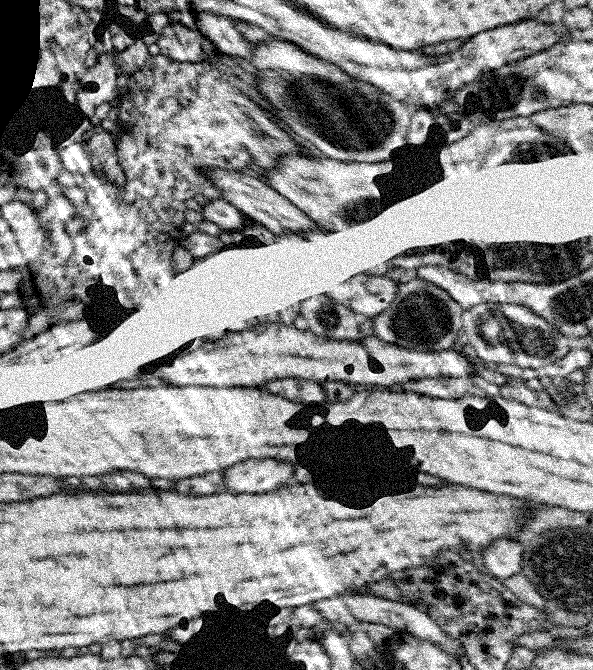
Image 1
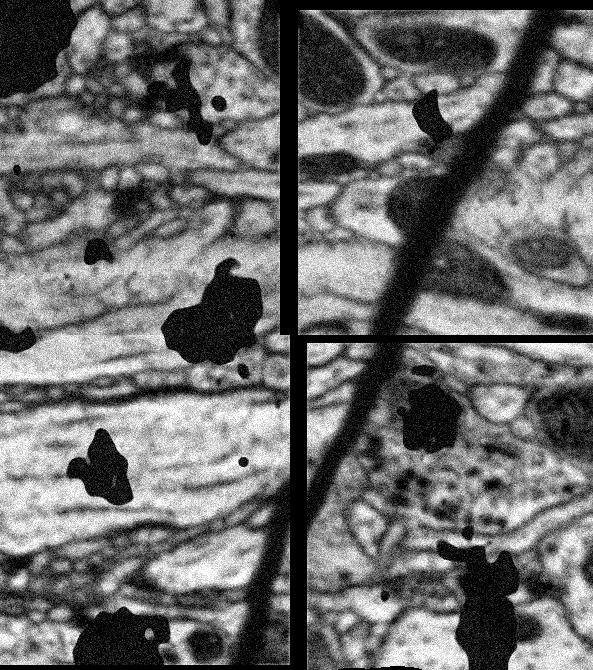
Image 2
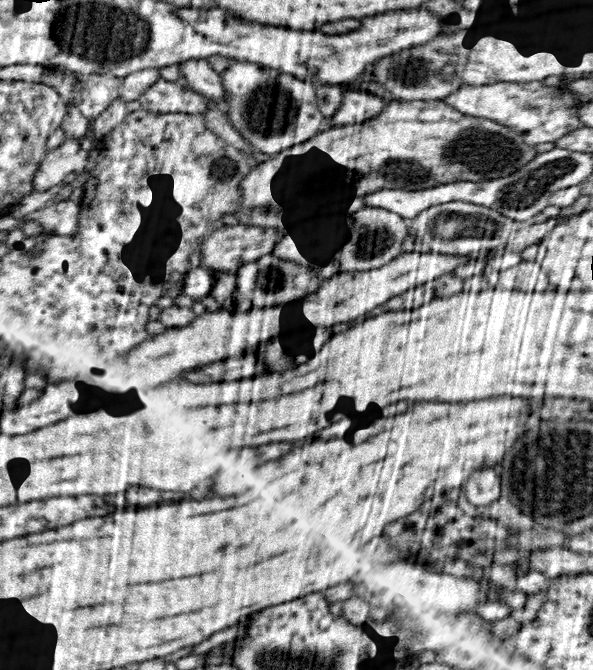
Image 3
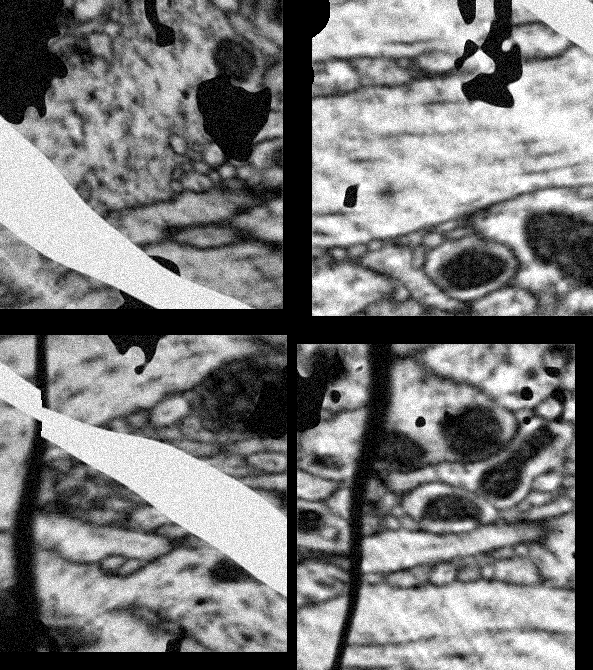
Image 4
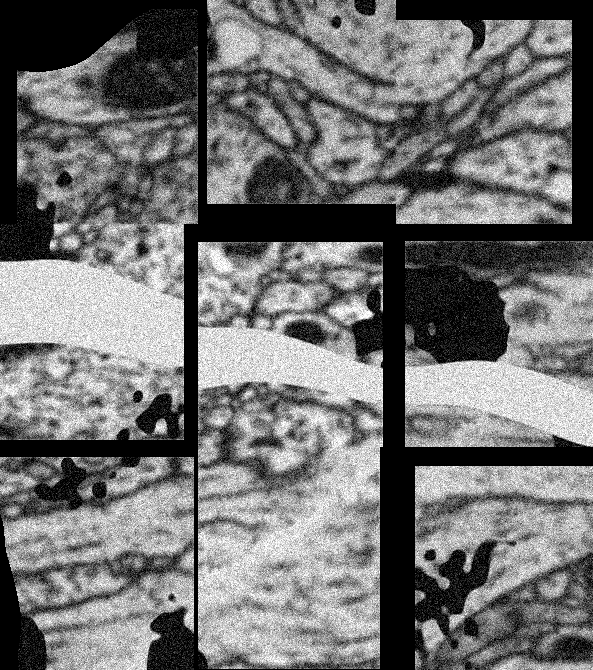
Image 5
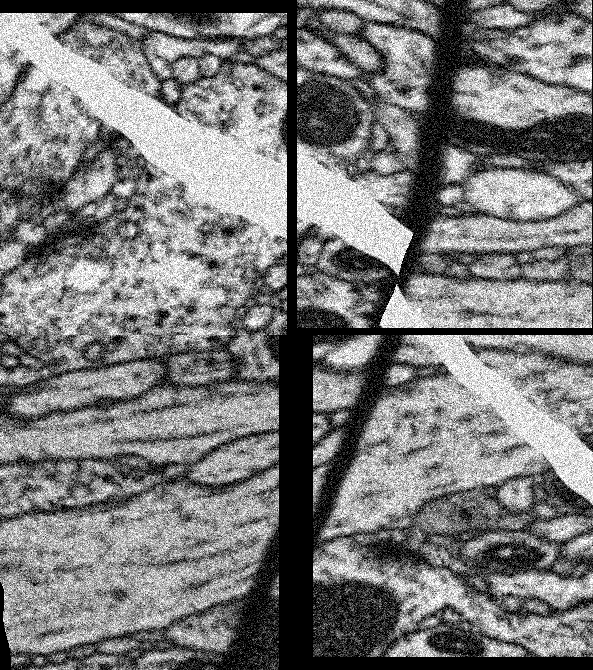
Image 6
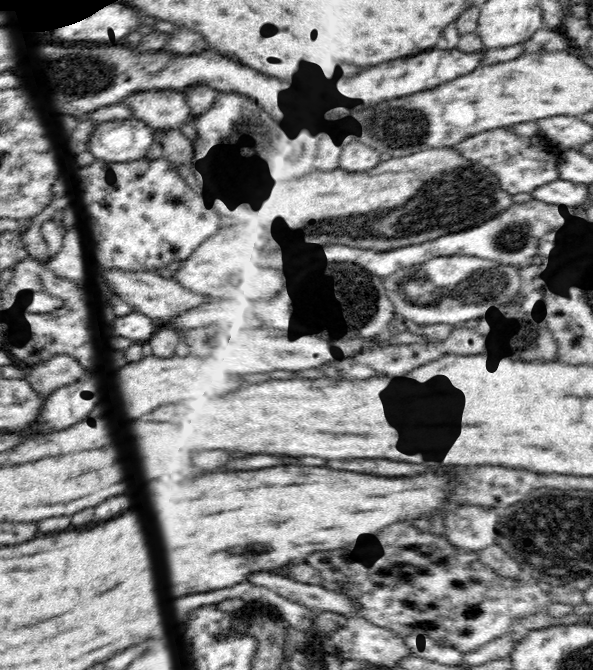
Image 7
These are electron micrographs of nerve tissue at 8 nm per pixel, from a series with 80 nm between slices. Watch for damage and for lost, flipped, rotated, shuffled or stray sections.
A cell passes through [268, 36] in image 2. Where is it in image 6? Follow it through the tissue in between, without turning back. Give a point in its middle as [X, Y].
[418, 76]

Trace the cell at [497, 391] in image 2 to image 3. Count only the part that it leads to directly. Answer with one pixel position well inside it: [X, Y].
[483, 488]

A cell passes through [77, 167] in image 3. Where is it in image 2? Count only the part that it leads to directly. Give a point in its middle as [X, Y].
[83, 47]

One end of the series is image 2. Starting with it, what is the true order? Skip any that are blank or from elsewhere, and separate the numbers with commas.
2, 7, 1, 3, 4, 5, 6

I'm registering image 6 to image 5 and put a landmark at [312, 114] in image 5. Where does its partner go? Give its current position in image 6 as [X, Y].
[356, 36]

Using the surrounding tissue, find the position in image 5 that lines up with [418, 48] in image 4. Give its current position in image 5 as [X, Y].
[120, 554]

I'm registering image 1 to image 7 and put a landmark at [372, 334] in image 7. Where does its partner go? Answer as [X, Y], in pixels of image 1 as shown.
[440, 354]

